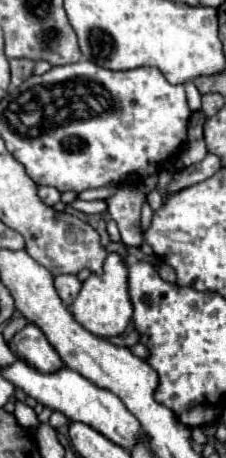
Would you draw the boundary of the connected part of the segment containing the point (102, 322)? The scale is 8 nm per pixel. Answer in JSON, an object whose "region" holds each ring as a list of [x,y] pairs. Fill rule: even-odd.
{"region":[[[108,253],[102,273],[96,275],[92,273],[84,285],[74,303],[70,305],[74,319],[88,329],[96,337],[114,337],[126,331],[128,321],[132,319],[132,301],[128,293],[128,263],[120,253]]]}

